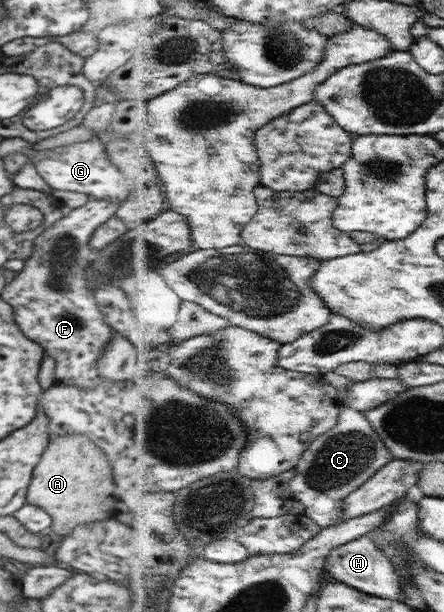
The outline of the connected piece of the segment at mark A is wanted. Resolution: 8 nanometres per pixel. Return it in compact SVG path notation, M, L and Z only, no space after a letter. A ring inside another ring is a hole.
M86 435L51 436L49 446L34 467L32 480L27 488L27 503L43 508L51 516L53 523L50 528L57 535L66 536L79 525L108 518L112 504L118 500L114 494L116 484L112 480L112 468L108 462L104 462L104 452L94 444Z

